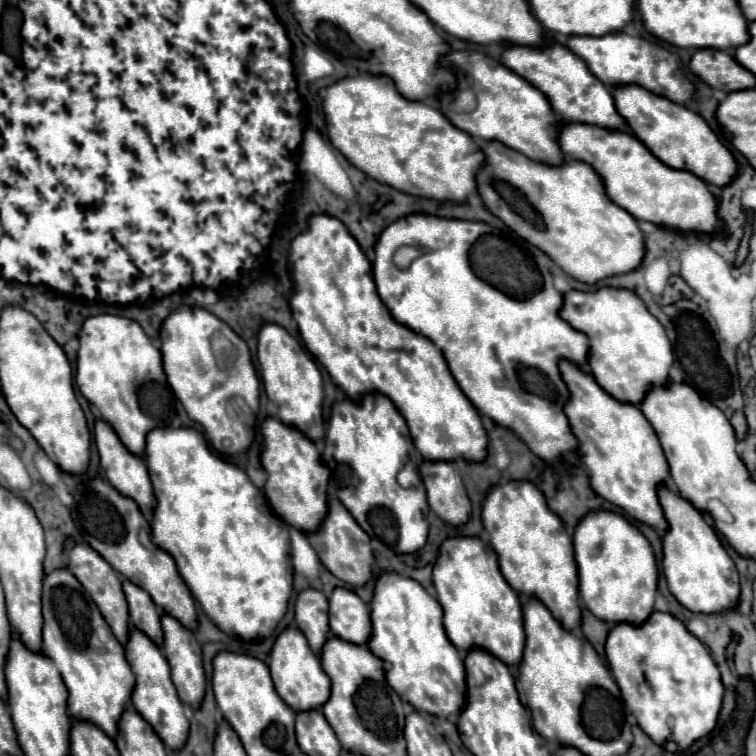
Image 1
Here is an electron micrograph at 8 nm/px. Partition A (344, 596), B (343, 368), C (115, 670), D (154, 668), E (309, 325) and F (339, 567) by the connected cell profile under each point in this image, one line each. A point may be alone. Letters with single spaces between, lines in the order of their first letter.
A
B E
C
D
F

